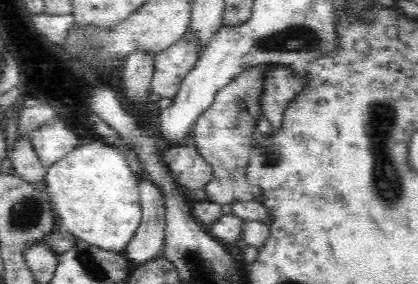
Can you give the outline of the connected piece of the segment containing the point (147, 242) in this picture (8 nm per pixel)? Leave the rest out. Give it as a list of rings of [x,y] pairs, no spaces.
[[[144,174],[139,182],[141,223],[130,244],[124,251],[133,267],[162,256],[165,242],[164,197],[158,186],[146,179]]]

